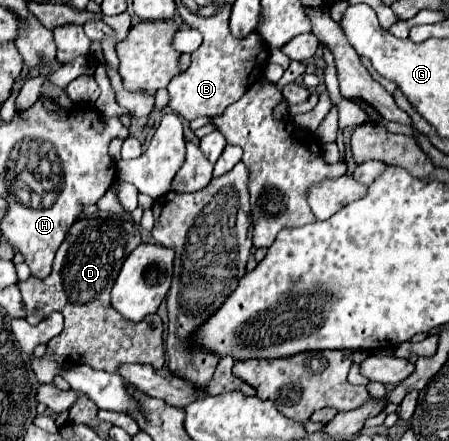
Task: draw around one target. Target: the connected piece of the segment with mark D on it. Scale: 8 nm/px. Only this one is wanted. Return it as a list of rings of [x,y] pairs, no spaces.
[[[83,217],[73,223],[69,229],[65,241],[61,243],[55,261],[53,271],[45,279],[29,277],[25,283],[19,283],[23,303],[27,309],[27,321],[29,323],[41,323],[51,315],[53,311],[63,313],[65,317],[65,329],[61,335],[53,337],[49,341],[49,351],[69,359],[71,363],[85,363],[89,367],[97,367],[103,371],[117,373],[121,365],[127,363],[143,363],[153,365],[155,369],[161,369],[165,365],[165,349],[163,349],[163,323],[159,315],[147,315],[139,325],[125,321],[111,305],[109,305],[109,291],[115,283],[115,277],[125,261],[125,257],[131,253],[131,223],[119,221],[113,217]]]

